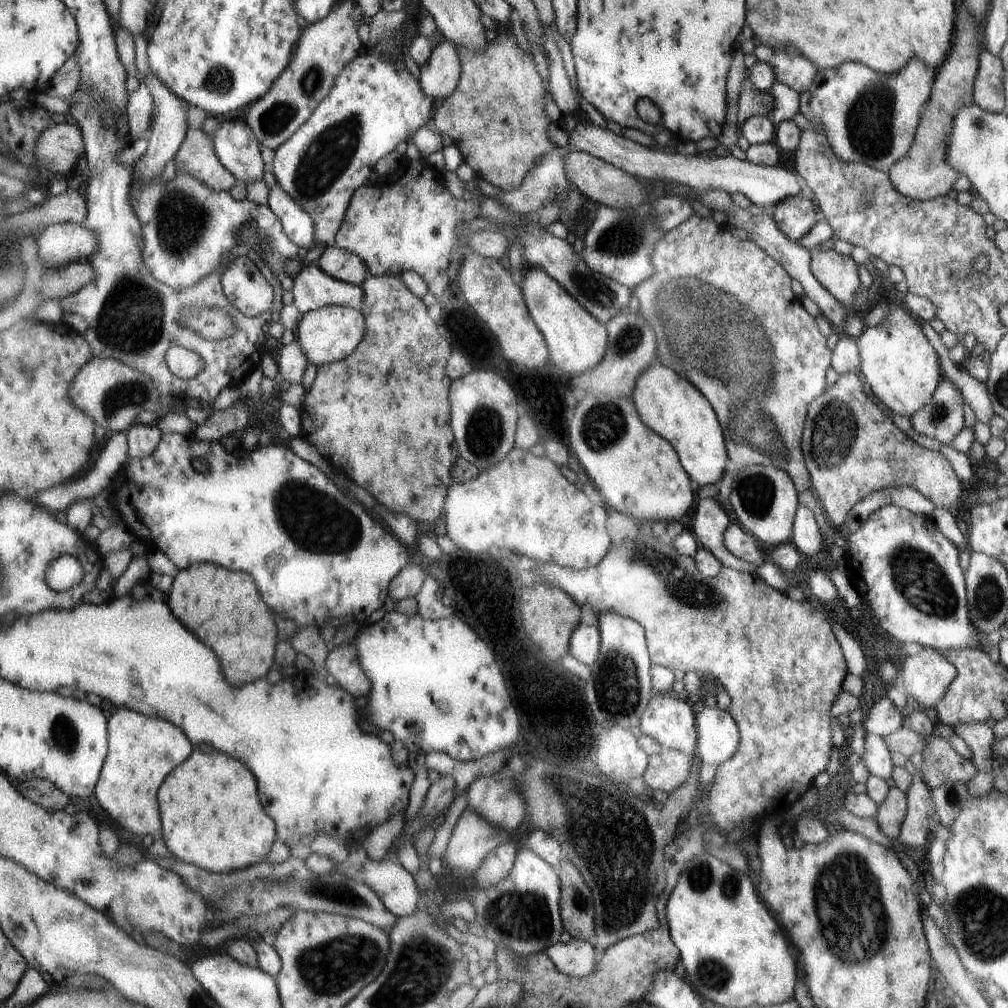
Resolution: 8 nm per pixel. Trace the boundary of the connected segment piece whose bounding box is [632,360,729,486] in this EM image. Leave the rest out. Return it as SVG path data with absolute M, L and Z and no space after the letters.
M656 360L639 378L632 399L637 404L643 421L676 447L681 456L681 461L687 467L691 477L700 485L718 485L718 482L720 482L723 474L726 472L726 464L728 464L729 458L726 432L718 419L718 415L715 413L715 409L707 401L707 398L704 398L703 391L695 383L692 383L690 379L685 378L683 374L665 365L661 360Z

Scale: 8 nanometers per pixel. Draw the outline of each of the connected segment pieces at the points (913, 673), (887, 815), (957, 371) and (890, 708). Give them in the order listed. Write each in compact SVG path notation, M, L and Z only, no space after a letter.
M923 647L902 662L898 685L921 706L935 708L957 676L957 668L939 651Z
M889 787L886 800L879 806L876 822L880 830L896 840L907 815L907 796L898 787Z
M919 320L925 337L932 343L939 356L941 372L961 392L965 403L974 411L976 420L988 424L995 413L986 385L975 379L963 365L955 365L948 356L949 348L944 345L941 335L929 322Z
M881 697L872 710L865 712L862 723L868 733L884 738L904 726L903 718L900 709L888 697Z

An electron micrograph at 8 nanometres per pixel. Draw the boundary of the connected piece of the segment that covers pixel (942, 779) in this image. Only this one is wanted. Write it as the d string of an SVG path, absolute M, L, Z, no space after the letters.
M942 737L929 742L922 756L923 765L915 771L920 772L930 789L950 781L967 785L976 776L977 768L974 763L962 758Z

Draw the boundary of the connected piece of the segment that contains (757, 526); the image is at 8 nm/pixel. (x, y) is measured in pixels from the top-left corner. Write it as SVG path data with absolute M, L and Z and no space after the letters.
M773 464L748 465L740 468L733 477L732 492L726 502L732 517L740 526L754 534L757 542L767 546L788 543L791 540L793 522L799 505L798 491L789 474Z

